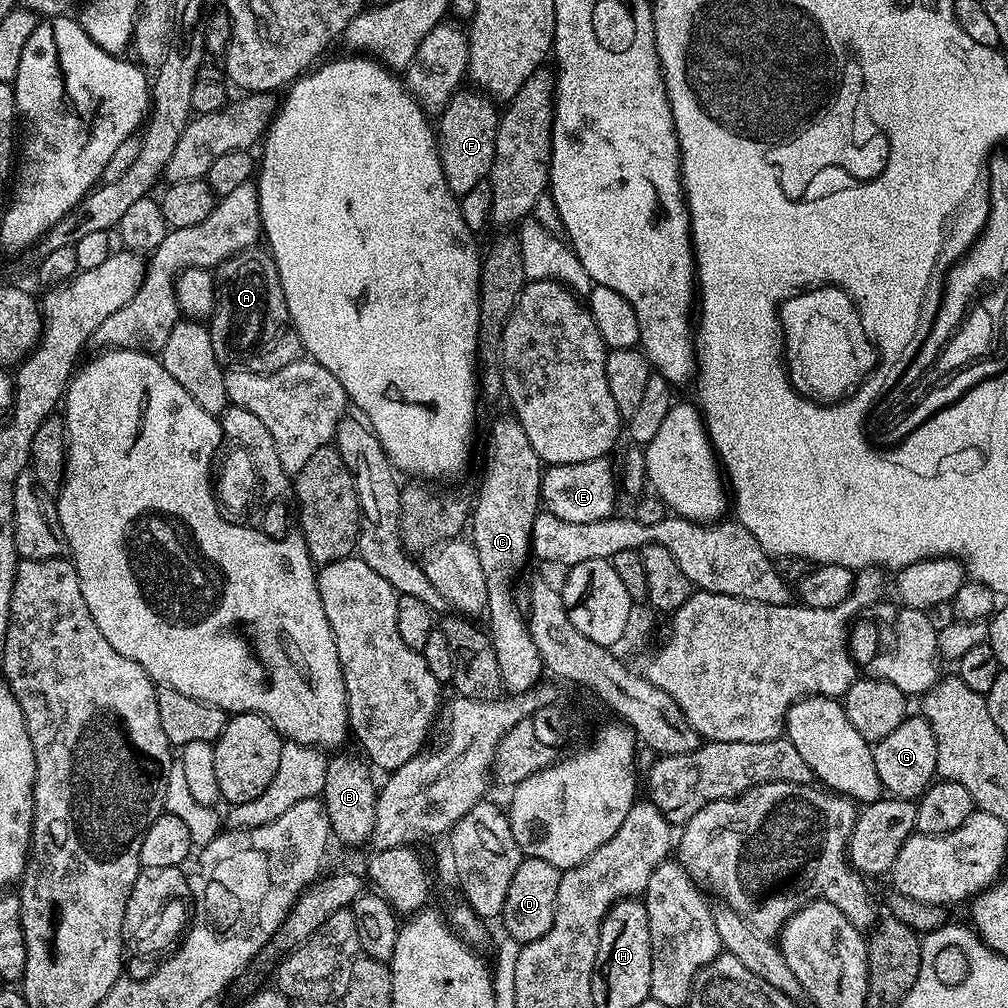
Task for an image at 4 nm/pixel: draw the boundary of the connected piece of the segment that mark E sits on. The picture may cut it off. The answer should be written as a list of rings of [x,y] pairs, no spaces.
[[[611,459],[553,464],[543,469],[540,478],[540,498],[543,507],[566,522],[592,523],[613,515],[618,496],[618,480]]]

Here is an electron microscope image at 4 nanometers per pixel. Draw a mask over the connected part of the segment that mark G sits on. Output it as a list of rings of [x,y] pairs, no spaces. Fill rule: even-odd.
[[[909,714],[895,730],[886,734],[873,747],[874,766],[878,769],[881,789],[889,797],[897,800],[920,799],[924,791],[934,783],[936,763],[938,762],[938,746],[934,742],[934,730],[930,730],[930,722],[920,714]]]

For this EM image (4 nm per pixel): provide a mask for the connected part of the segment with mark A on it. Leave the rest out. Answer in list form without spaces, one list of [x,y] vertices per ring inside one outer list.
[[[245,250],[235,252],[229,260],[216,265],[216,309],[210,317],[210,331],[214,354],[222,362],[235,362],[254,372],[273,372],[290,362],[301,359],[302,345],[300,335],[292,325],[286,306],[286,294],[282,294],[282,282],[271,255],[267,251]]]

